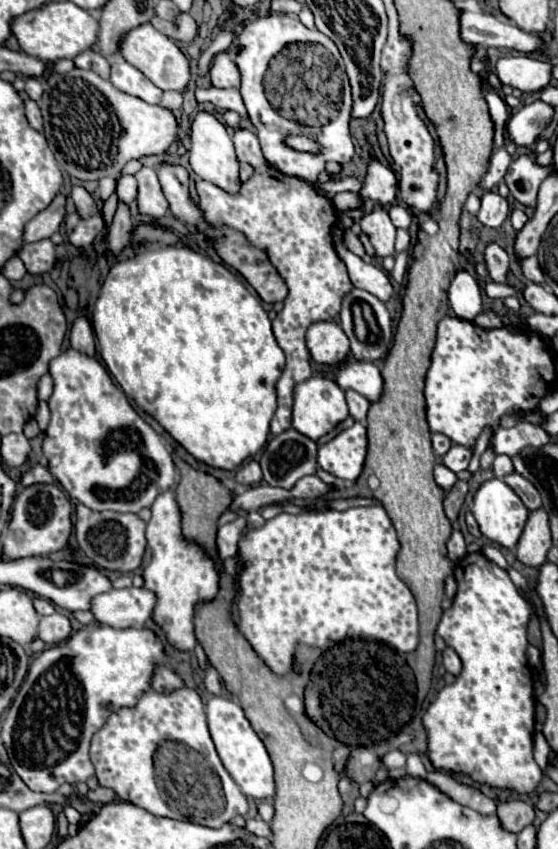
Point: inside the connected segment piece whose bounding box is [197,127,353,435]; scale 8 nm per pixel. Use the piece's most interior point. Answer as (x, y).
(286, 217)

